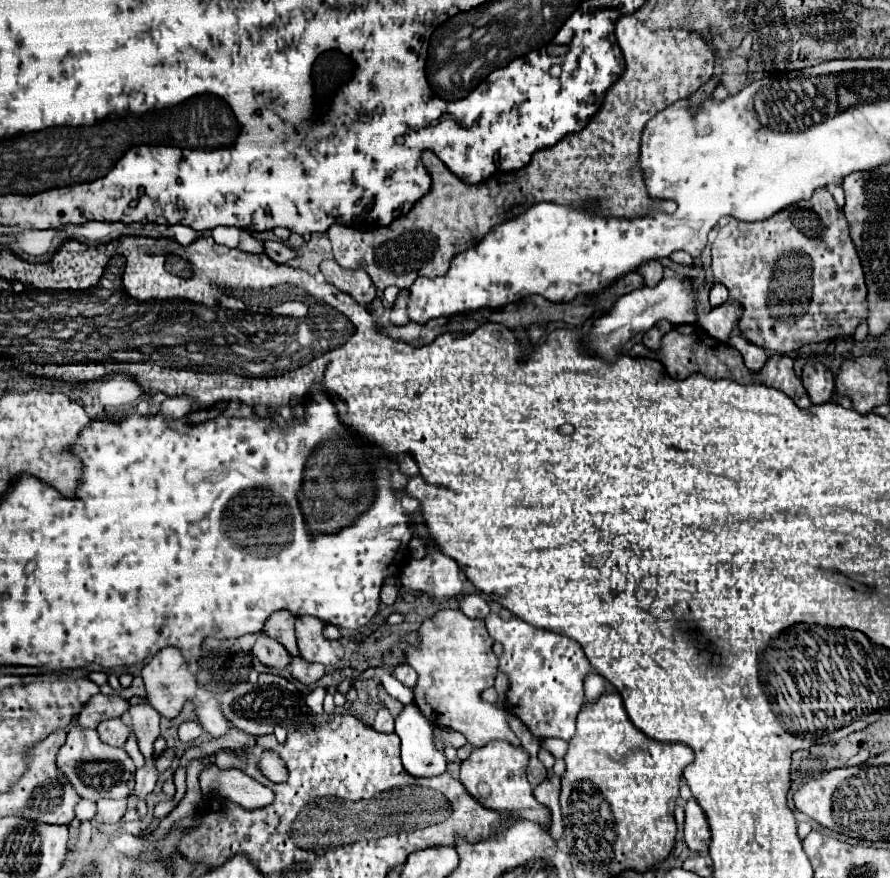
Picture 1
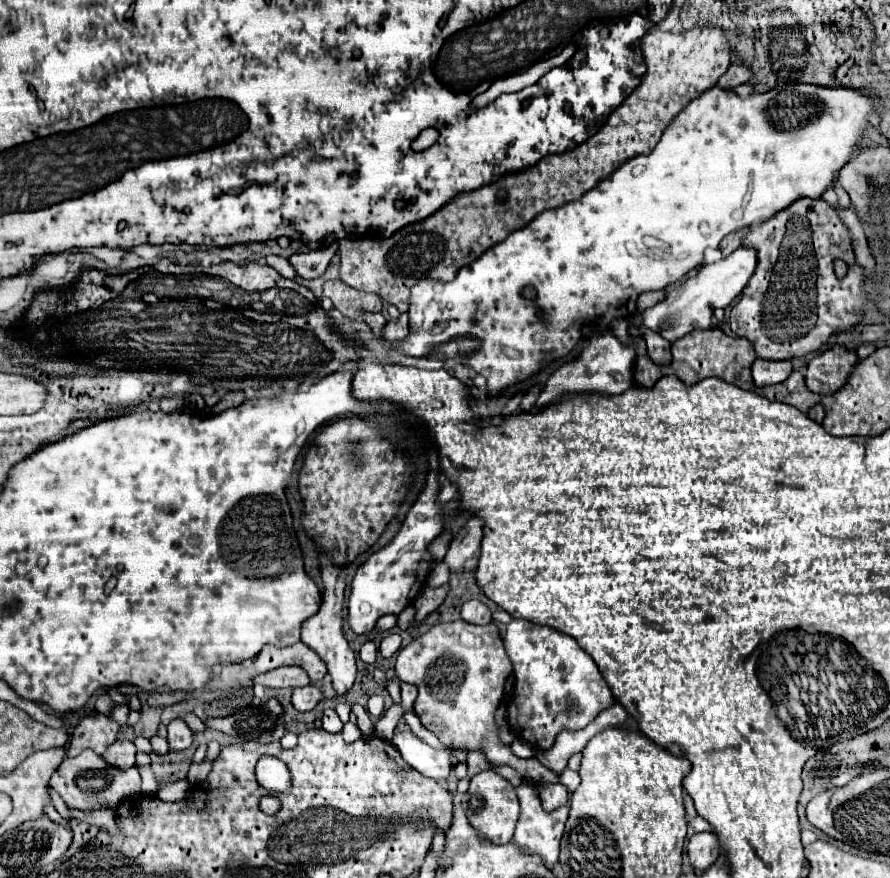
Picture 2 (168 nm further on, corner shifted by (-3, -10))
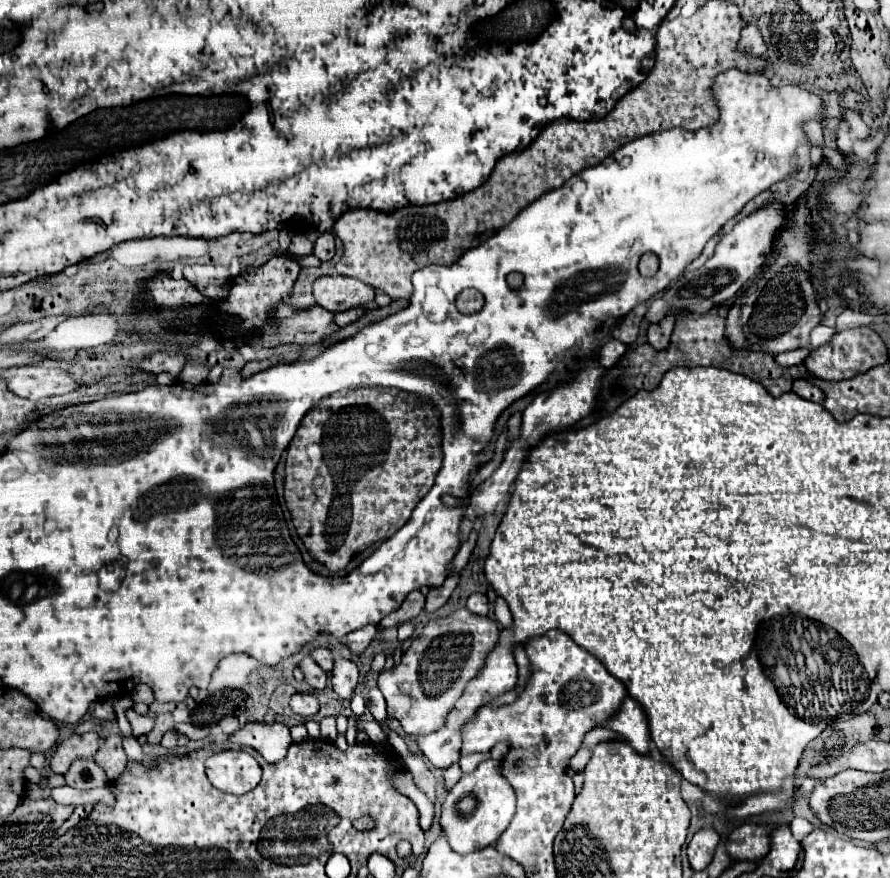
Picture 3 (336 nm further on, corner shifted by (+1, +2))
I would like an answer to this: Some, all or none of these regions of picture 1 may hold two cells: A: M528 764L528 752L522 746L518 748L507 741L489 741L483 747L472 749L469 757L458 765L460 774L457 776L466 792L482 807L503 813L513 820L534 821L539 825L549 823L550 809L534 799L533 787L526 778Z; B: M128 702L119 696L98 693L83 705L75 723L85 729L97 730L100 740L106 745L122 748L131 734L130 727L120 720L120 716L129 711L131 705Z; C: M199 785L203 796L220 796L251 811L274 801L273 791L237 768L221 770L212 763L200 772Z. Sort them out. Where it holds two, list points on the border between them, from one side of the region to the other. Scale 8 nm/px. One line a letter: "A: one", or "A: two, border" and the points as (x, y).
A: one
B: two, border (119, 718), (103, 720), (96, 727), (97, 729)
C: one

